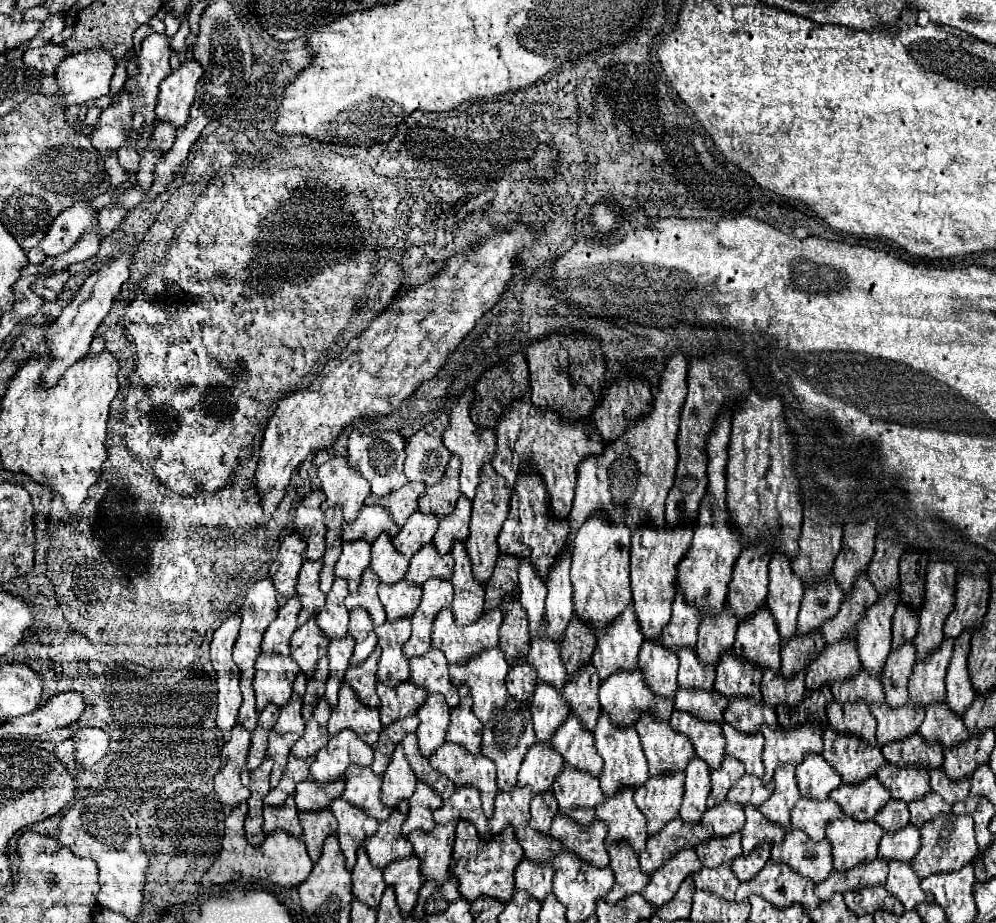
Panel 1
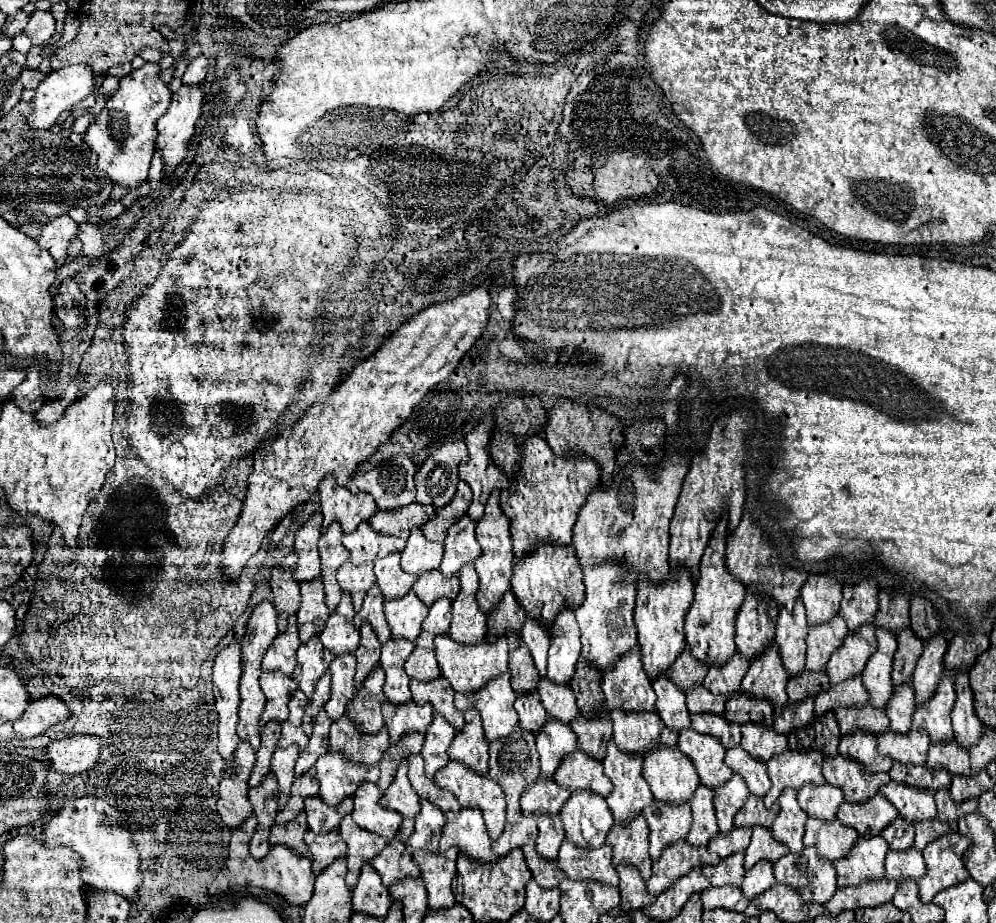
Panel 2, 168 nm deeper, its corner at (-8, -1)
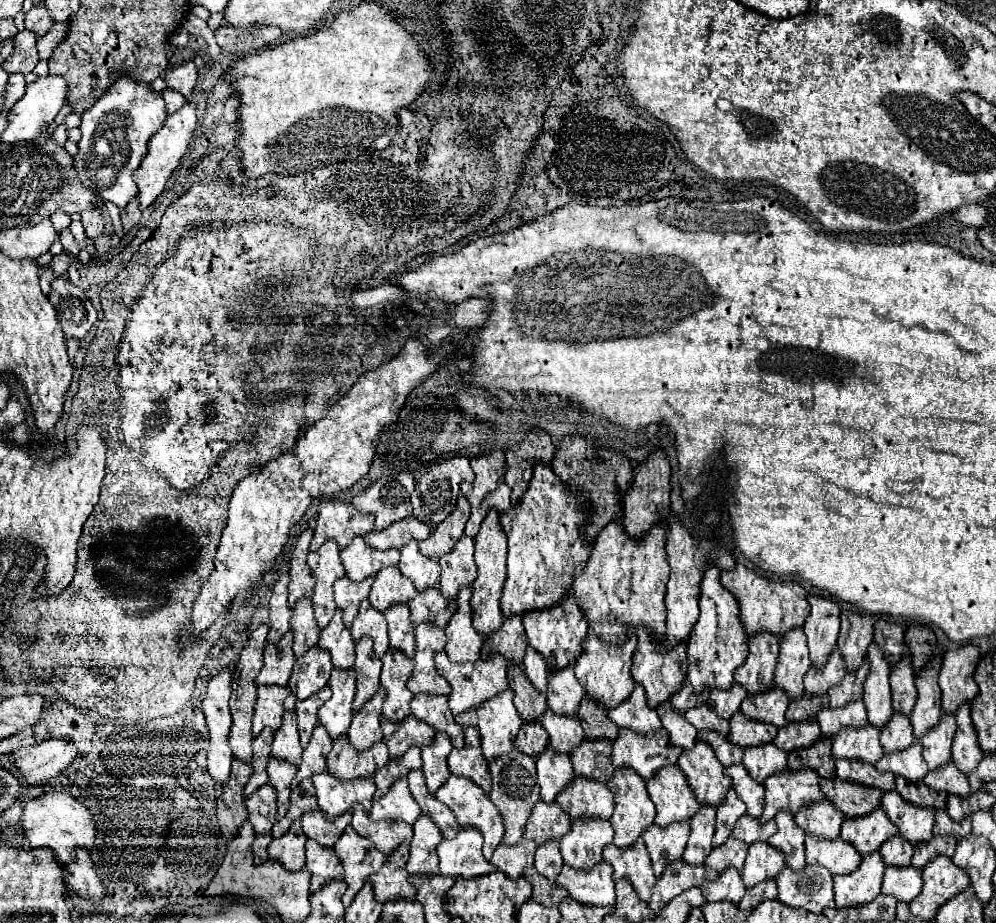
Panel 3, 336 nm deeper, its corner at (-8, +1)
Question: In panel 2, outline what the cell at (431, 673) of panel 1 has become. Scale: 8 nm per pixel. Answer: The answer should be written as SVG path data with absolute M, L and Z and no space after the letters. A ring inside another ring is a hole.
M443 676L429 684L411 680L411 694L413 694L415 704L423 706L425 702L429 702L437 714L441 714L457 732L461 732L465 720L463 720L463 714L457 712L457 708L453 704L455 692L453 692L453 688L449 688L449 682Z

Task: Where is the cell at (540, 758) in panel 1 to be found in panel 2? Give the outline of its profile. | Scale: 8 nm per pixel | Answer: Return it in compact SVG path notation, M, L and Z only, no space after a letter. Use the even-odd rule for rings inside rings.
M541 780L527 788L527 792L521 796L521 810L525 814L533 816L545 816L545 814L559 814L563 804L569 800L571 792L565 792L565 788L557 788L553 780Z

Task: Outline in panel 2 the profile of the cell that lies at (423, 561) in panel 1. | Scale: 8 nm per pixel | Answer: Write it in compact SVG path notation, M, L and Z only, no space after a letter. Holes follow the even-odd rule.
M425 572L415 584L413 584L413 592L417 594L417 598L431 606L433 602L441 600L441 598L449 598L455 600L459 594L459 578L451 578L447 580L445 576L441 576L441 572Z

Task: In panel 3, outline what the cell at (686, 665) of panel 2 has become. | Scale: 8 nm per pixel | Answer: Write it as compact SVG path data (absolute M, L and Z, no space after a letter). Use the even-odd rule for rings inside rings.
M683 680L681 688L671 696L669 702L671 702L671 706L673 706L677 712L685 712L685 710L689 710L689 708L693 708L693 706L699 704L699 696L697 696L695 690L689 686L689 682Z

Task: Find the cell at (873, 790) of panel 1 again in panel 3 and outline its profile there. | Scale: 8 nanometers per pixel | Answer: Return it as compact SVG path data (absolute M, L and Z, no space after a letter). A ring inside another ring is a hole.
M881 806L871 814L847 818L841 826L841 838L851 842L861 856L879 850L881 844L893 834L897 834L897 826L889 822L889 816L885 814L885 810L881 810Z

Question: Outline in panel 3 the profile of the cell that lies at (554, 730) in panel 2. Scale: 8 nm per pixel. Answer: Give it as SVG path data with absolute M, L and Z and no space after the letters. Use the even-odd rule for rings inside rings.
M551 746L537 754L537 782L541 786L541 798L545 802L553 802L573 776L575 774L569 754L561 754Z

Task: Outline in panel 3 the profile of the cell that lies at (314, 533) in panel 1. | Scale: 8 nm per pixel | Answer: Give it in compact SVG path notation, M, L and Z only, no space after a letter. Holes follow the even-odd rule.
M305 530L305 536L299 536L299 542L291 556L291 564L289 564L289 574L291 574L289 604L291 606L295 606L297 598L301 598L305 594L313 594L313 574L307 564L311 538L313 538L313 530Z

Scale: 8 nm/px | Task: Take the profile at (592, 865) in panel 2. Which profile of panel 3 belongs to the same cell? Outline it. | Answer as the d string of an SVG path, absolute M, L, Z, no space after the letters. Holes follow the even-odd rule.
M601 860L591 870L573 870L563 864L561 874L557 876L557 884L567 888L569 896L577 902L591 906L615 904L615 880L609 862Z

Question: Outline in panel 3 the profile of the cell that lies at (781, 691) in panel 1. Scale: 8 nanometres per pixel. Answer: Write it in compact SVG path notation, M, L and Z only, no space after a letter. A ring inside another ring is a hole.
M809 718L809 720L789 722L787 726L781 726L777 738L773 740L773 744L777 744L785 752L791 752L795 748L809 746L819 738L821 738L821 730L817 726L817 720Z

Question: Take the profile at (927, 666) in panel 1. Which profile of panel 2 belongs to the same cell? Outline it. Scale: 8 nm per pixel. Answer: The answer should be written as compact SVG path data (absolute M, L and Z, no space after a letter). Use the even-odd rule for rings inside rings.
M945 674L937 686L933 700L923 704L913 714L913 728L925 730L933 742L949 742L953 740L951 730L951 708L955 704L955 688L953 676Z

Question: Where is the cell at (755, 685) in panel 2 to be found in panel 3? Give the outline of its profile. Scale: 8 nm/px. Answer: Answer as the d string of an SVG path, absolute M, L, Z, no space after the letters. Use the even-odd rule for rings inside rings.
M773 686L773 690L767 690L765 694L749 694L741 702L741 712L753 720L769 722L775 726L785 726L787 706L789 706L789 696L781 688Z

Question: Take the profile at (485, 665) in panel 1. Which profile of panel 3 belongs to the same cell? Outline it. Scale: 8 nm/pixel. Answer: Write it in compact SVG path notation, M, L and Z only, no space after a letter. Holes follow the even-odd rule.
M511 690L495 694L493 698L483 702L477 710L467 710L465 714L457 714L455 720L461 726L473 724L479 728L483 756L487 760L507 754L515 742L519 726L523 724L513 706Z

